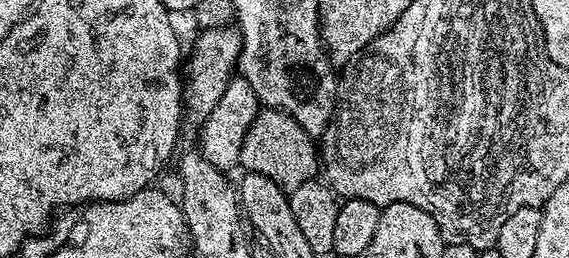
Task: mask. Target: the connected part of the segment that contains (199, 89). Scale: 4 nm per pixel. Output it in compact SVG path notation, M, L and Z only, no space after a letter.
M233 26L201 30L198 35L194 52L191 55L189 52L182 77L183 110L188 125L202 125L214 111L239 64L242 50L242 34Z

